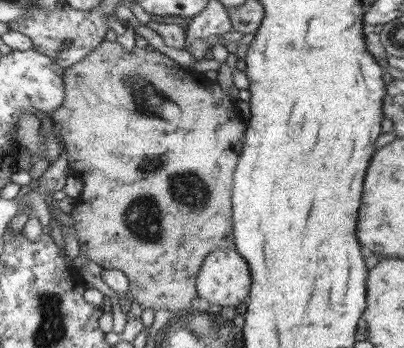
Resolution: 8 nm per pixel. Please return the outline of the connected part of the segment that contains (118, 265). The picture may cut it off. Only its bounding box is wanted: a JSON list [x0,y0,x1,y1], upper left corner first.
[51,41,247,318]

